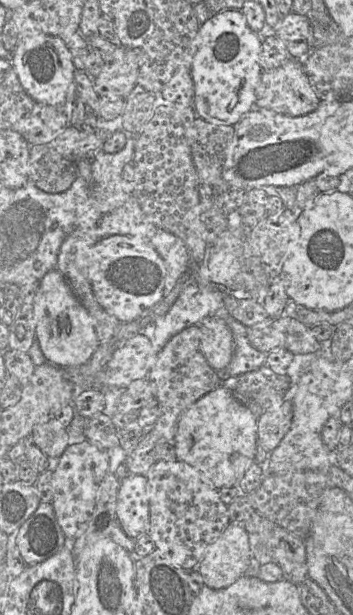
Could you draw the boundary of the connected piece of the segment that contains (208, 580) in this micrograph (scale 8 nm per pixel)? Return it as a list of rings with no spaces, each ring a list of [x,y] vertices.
[[[231,521],[221,535],[205,550],[203,558],[197,566],[204,585],[211,589],[228,587],[245,574],[251,559],[249,533],[242,522]]]

